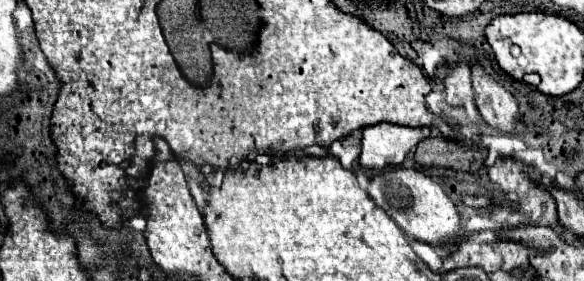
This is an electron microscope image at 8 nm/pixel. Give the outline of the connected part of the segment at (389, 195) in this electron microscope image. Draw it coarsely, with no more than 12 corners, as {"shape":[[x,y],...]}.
{"shape":[[392,167],[368,195],[408,239],[448,247],[460,217],[436,179]]}

